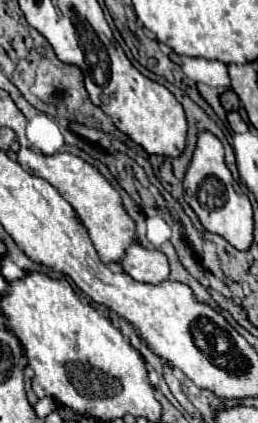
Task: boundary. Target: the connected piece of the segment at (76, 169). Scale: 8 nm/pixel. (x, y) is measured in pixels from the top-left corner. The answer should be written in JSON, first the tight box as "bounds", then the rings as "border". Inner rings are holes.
{"bounds":[17,148,137,264],"border":[[[21,148],[17,152],[17,162],[35,176],[45,176],[49,184],[53,184],[59,194],[75,208],[77,216],[89,230],[89,236],[97,248],[97,254],[103,264],[109,262],[121,262],[125,258],[125,250],[137,240],[135,236],[135,220],[127,214],[123,208],[121,194],[115,190],[115,186],[89,162],[85,162],[79,156],[73,154],[39,154],[31,148]]]}

